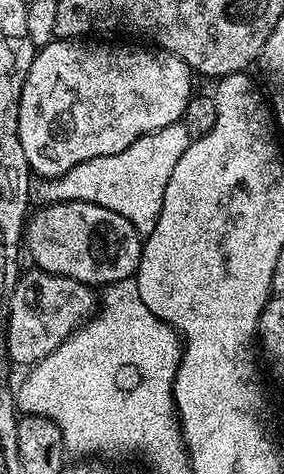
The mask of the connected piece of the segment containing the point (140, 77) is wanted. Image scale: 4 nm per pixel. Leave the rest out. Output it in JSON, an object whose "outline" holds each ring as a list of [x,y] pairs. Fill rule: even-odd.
{"outline":[[[54,40],[46,46],[40,47],[34,53],[33,63],[27,72],[27,80],[23,84],[21,93],[21,104],[19,106],[19,140],[23,144],[25,158],[29,162],[29,170],[37,173],[42,179],[57,179],[62,174],[75,168],[83,161],[89,161],[95,157],[111,156],[123,152],[135,140],[139,140],[145,134],[155,132],[159,128],[176,126],[182,121],[184,110],[192,96],[195,94],[193,89],[194,75],[191,73],[189,65],[179,56],[175,56],[166,50],[156,48],[145,48],[149,50],[136,50],[133,46],[84,46],[86,43],[81,40]]]}

